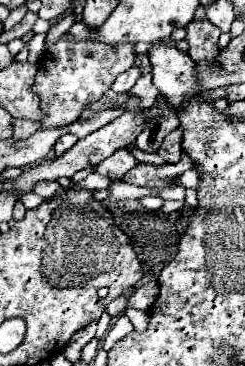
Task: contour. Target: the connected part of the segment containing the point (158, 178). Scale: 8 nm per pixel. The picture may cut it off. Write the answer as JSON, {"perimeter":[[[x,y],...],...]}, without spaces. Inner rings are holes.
{"perimeter":[[[182,151],[182,157],[174,165],[150,165],[150,163],[136,163],[134,169],[130,169],[124,175],[126,183],[132,185],[144,185],[144,187],[158,187],[168,189],[176,185],[176,179],[180,173],[196,167],[196,163]]]}

